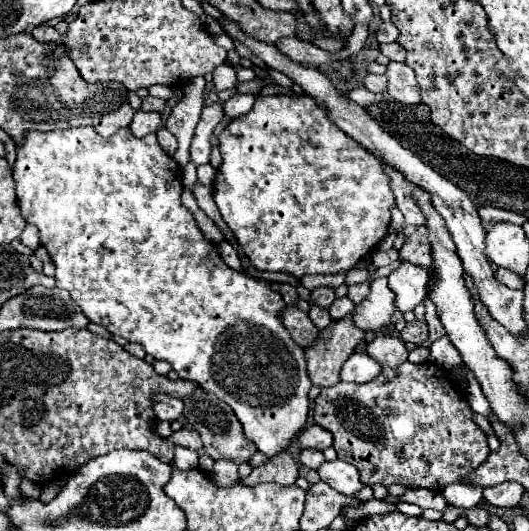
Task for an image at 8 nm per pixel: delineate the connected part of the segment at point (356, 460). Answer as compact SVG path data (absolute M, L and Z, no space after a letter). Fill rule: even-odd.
M402 363L396 369L382 369L382 373L364 385L336 383L322 387L314 401L314 421L334 435L334 449L338 459L352 463L364 485L406 485L410 489L432 489L442 491L450 483L462 481L474 467L478 467L490 453L486 435L472 421L472 409L466 399L456 391L456 385L448 371L434 363Z

